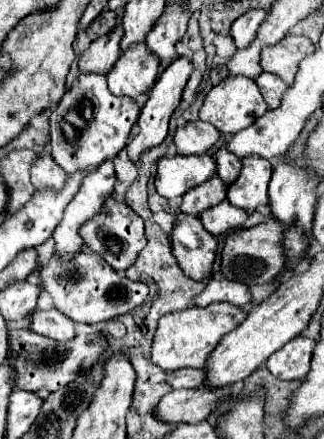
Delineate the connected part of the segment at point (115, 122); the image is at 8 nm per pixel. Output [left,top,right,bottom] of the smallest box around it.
[50,73,138,175]

